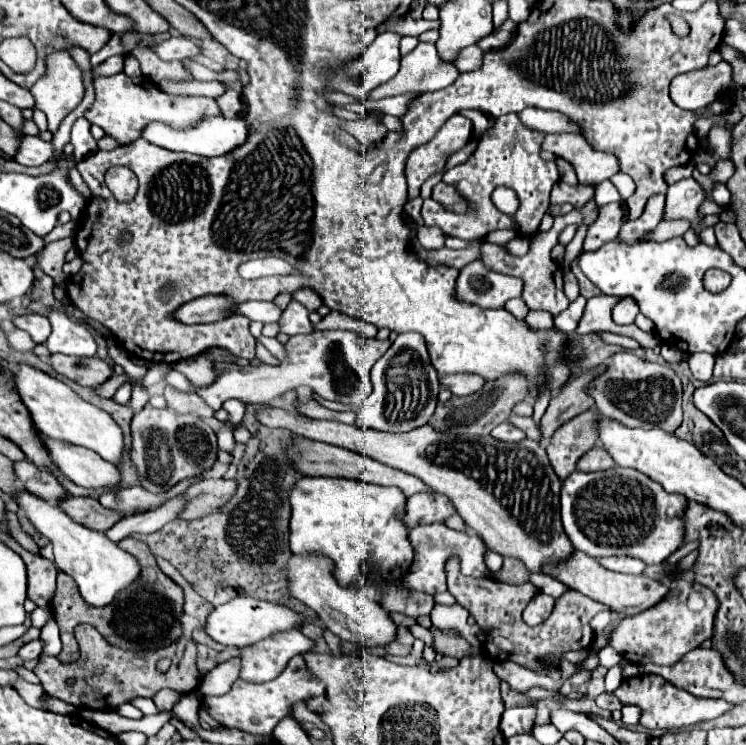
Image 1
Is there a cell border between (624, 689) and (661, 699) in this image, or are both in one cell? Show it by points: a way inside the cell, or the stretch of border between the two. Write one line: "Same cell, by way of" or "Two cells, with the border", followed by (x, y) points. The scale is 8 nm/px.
Same cell, by way of (643, 697)

